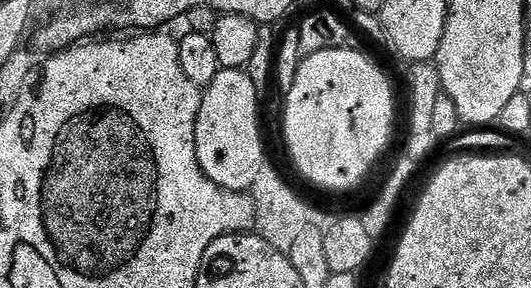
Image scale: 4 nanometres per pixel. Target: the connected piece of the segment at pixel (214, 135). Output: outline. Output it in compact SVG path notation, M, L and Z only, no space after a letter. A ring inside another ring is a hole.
M222 68L203 89L201 105L195 122L197 161L211 182L232 192L248 193L260 168L267 162L265 144L261 141L261 120L257 117L255 81L248 71Z

